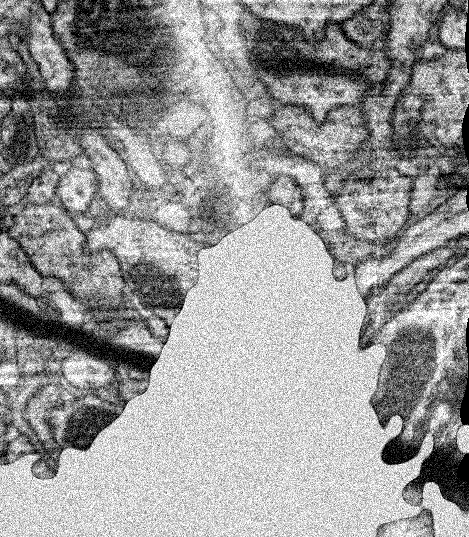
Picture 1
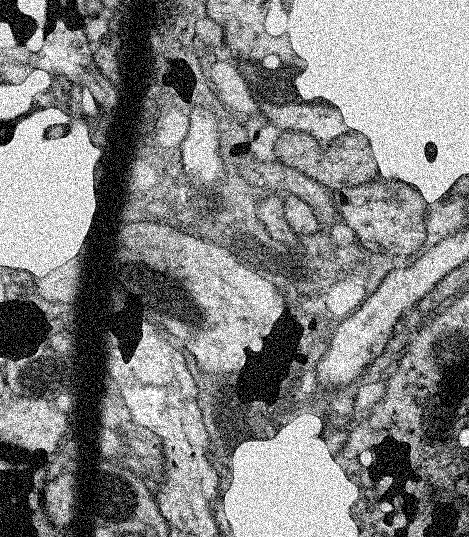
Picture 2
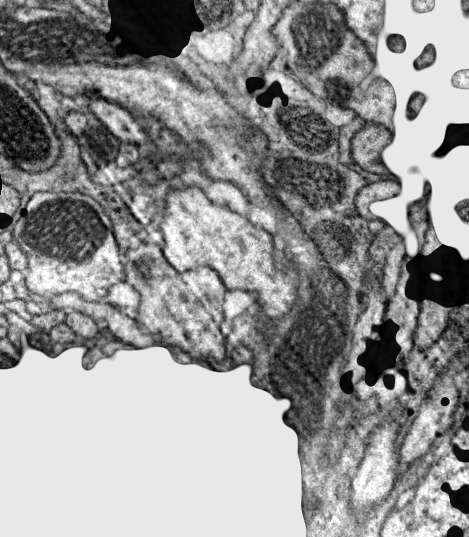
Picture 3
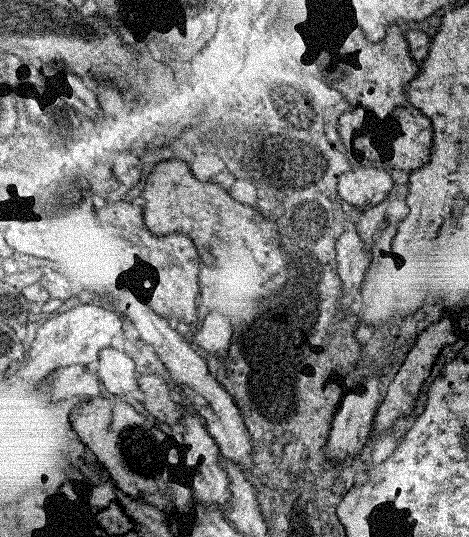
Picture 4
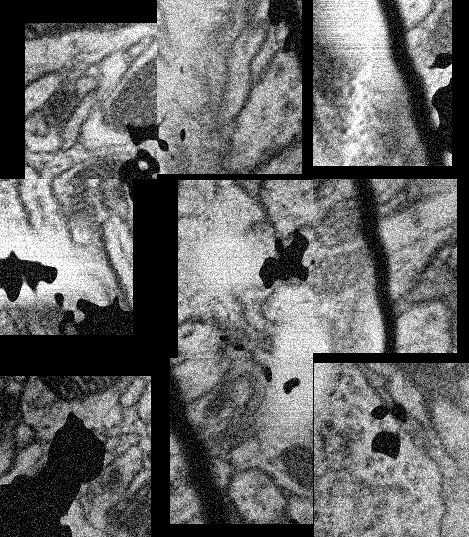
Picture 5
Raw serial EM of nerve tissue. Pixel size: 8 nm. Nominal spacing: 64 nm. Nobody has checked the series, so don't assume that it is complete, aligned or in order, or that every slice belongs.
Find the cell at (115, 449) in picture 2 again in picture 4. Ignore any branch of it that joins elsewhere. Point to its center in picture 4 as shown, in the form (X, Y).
(116, 372)

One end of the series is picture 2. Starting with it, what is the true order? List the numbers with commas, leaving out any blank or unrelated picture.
2, 1, 4, 3, 5

